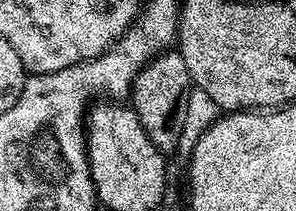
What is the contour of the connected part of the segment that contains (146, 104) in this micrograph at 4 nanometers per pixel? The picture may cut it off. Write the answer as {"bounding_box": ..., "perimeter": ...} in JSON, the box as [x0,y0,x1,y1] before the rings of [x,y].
{"bounding_box":[131,48,192,156],"perimeter":[[[169,48],[162,54],[155,54],[140,69],[138,76],[132,82],[131,108],[138,116],[142,128],[150,136],[152,143],[165,156],[171,155],[177,149],[179,136],[186,121],[187,101],[192,90],[192,77],[186,68],[186,60],[182,60],[180,51],[176,48]]]}

